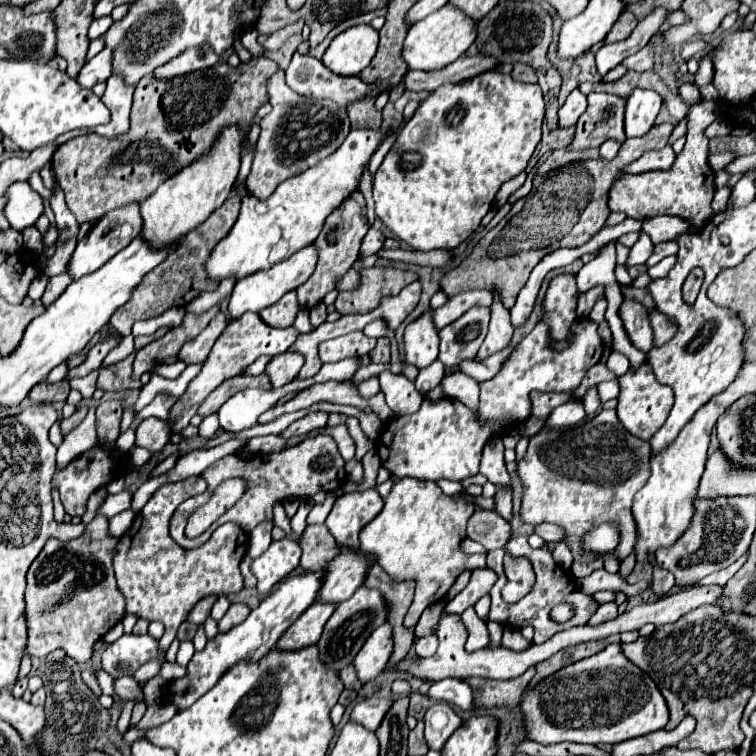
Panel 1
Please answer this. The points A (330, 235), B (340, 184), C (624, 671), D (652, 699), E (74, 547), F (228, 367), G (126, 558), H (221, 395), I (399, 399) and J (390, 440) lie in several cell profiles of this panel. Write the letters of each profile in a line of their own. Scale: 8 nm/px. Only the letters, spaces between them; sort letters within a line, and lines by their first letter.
A
B
C D
E
F
G
H
I
J

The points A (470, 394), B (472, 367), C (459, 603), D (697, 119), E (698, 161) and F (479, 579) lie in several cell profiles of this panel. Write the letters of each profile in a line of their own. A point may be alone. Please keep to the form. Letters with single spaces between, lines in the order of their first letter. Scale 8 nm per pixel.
A
B
C F
D E

